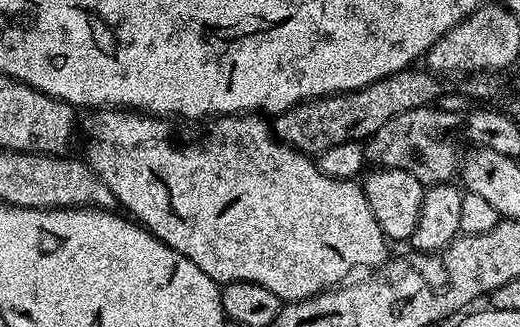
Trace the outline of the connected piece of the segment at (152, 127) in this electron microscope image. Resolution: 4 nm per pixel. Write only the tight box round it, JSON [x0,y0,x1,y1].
[83,110,387,302]

